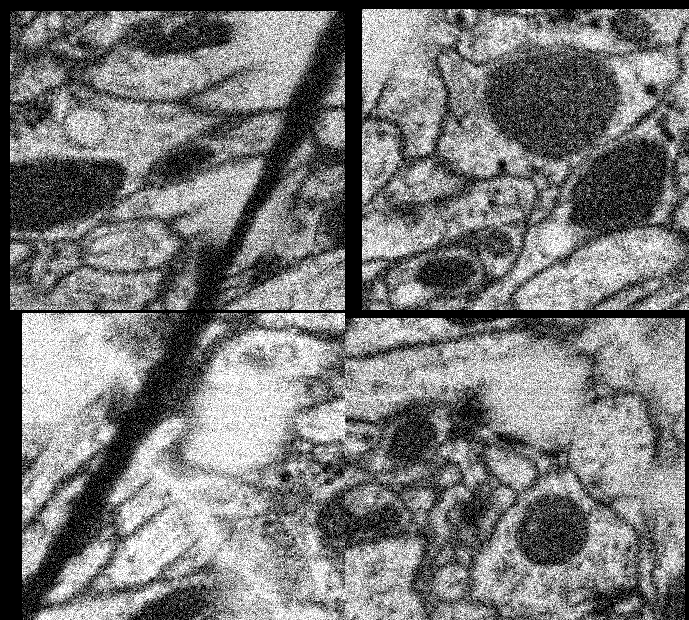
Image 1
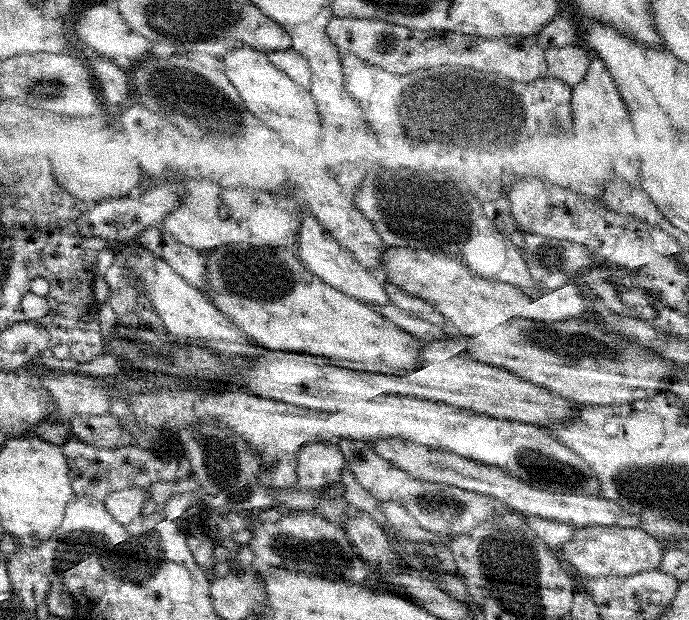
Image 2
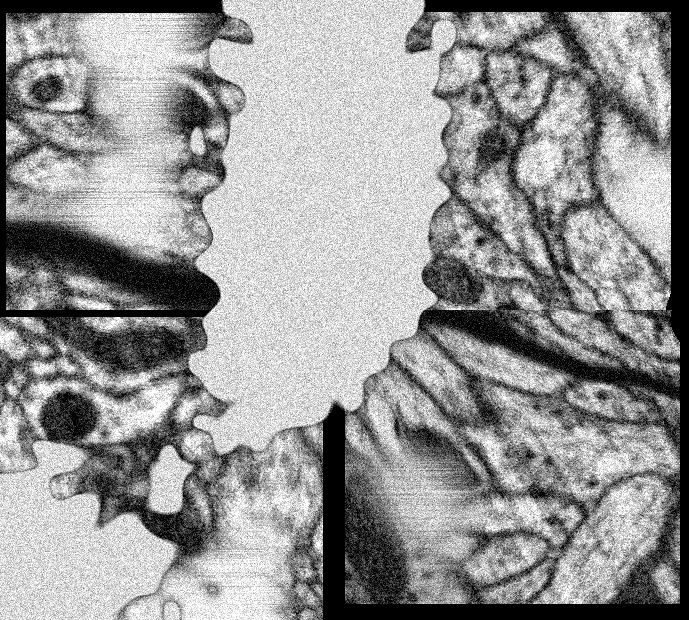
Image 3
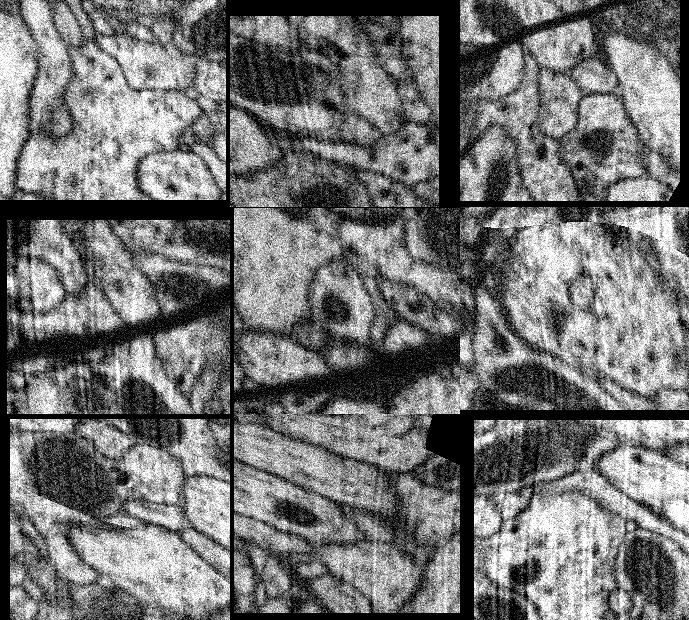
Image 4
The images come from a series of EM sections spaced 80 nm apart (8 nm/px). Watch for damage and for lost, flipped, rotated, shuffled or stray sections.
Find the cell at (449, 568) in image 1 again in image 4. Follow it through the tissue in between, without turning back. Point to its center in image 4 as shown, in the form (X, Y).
(181, 180)

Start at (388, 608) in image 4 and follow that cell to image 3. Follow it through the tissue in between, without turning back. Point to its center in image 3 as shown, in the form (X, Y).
(558, 520)

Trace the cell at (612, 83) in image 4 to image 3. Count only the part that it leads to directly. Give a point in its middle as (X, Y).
(550, 45)

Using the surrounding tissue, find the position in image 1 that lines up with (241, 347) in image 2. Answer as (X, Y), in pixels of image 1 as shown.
(64, 608)

